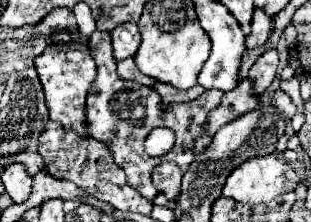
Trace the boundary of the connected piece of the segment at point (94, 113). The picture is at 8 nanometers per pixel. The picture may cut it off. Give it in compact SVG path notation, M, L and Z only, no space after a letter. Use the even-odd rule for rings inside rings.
M95 31L89 39L89 51L97 63L97 79L93 81L89 95L87 95L87 125L89 125L89 135L97 141L103 141L109 145L113 159L117 165L123 167L127 173L127 183L137 189L145 199L153 201L157 195L155 185L151 183L151 171L165 163L173 161L177 163L183 171L191 165L191 161L197 157L195 153L195 141L205 133L207 125L207 115L213 111L221 97L223 91L219 89L209 89L201 97L189 103L169 103L163 105L159 93L153 87L139 85L135 81L123 81L117 75L117 61L113 57L113 47L111 47L111 37L107 31ZM155 127L171 127L175 131L175 145L167 155L161 155L157 159L149 157L143 149L143 141L149 135L151 129Z

